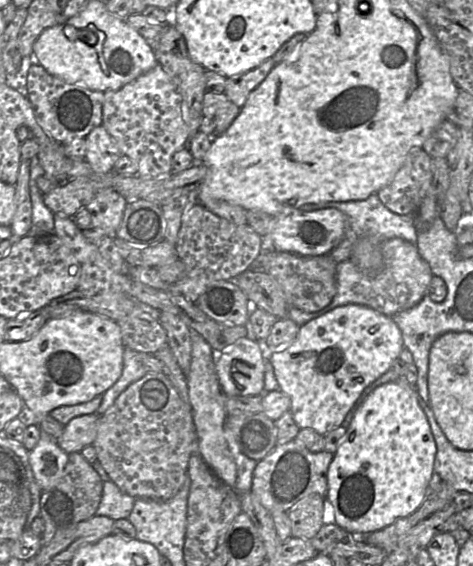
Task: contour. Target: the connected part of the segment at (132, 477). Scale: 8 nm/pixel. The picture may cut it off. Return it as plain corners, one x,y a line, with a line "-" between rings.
147,373
132,383
98,420
97,436
93,442
97,459
122,492
134,497
167,501
182,487
188,473
191,453
197,449
197,432
192,406
179,395
165,373

